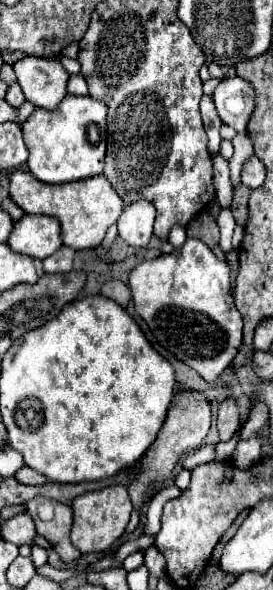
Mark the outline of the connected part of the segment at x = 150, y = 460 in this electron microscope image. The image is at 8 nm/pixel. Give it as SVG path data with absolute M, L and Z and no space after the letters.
M180 392L170 406L170 412L166 416L166 422L164 422L156 442L148 448L148 452L144 456L142 472L132 480L132 484L128 488L132 504L136 506L136 510L142 508L144 494L146 494L150 482L158 480L158 484L160 484L164 478L172 476L172 470L174 470L176 462L180 462L182 456L188 450L196 450L196 448L202 446L202 440L206 438L208 428L210 428L210 404L208 402L196 402L196 398L192 398L188 392Z

